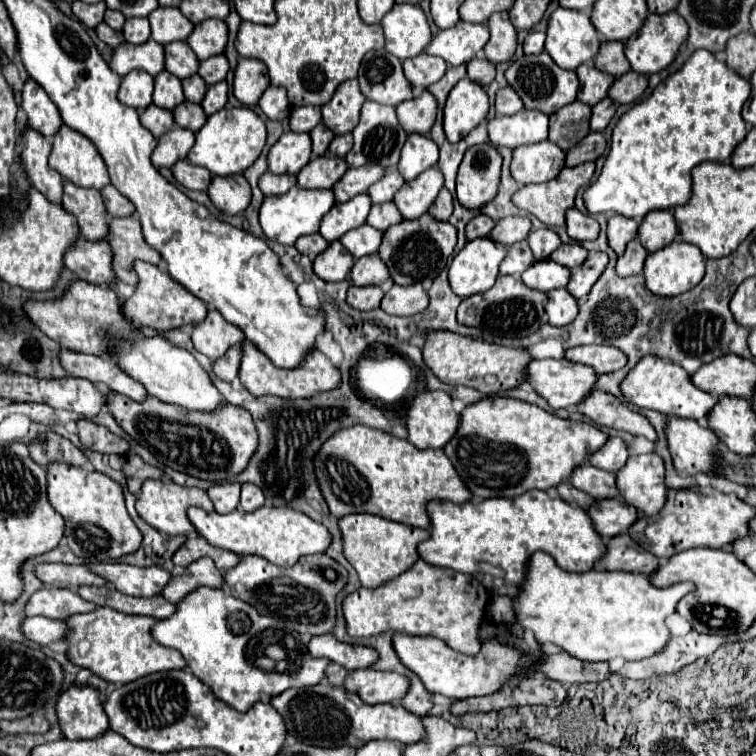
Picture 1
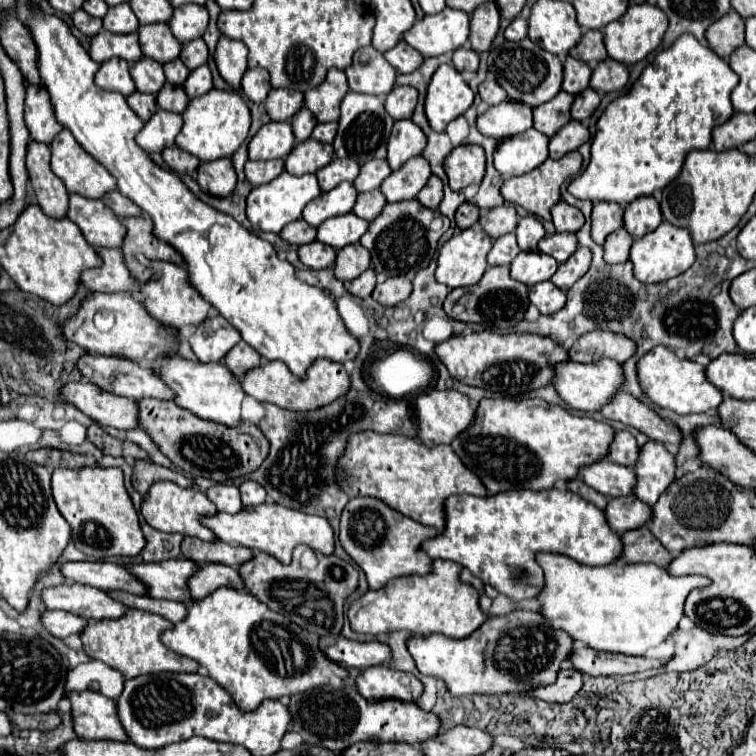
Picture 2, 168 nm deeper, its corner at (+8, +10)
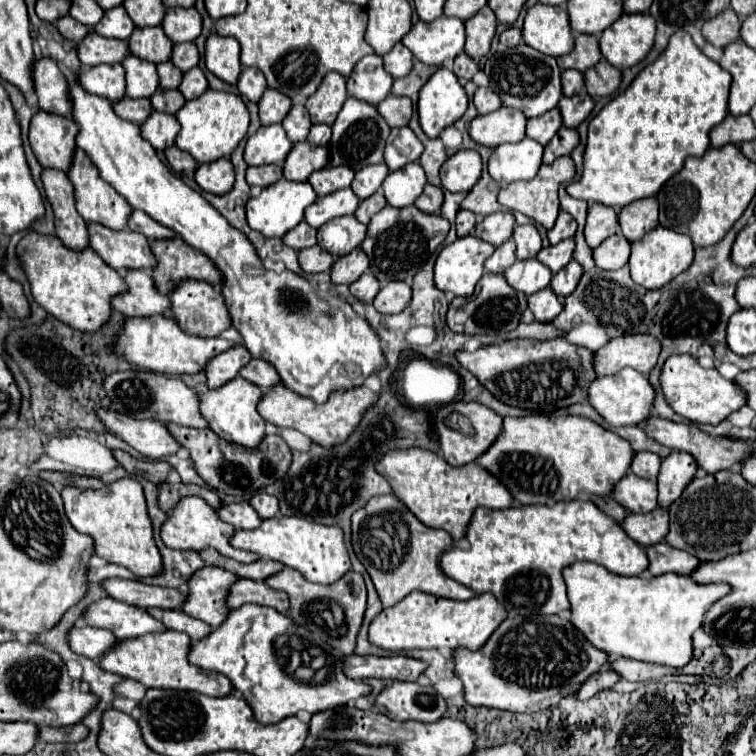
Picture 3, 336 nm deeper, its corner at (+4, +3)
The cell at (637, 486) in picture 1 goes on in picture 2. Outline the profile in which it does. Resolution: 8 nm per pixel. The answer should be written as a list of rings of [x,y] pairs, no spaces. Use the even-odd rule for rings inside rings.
[[[648,441],[640,447],[638,461],[632,469],[636,475],[632,495],[646,505],[654,505],[674,481],[674,455],[664,445]]]

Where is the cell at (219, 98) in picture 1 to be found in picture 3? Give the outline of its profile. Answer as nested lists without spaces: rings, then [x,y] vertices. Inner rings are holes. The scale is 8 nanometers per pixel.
[[[198,66],[192,68],[192,70],[188,70],[188,72],[184,72],[178,90],[182,92],[182,96],[184,96],[186,100],[198,98],[202,92],[208,90],[208,82],[206,82],[204,72],[202,72]]]

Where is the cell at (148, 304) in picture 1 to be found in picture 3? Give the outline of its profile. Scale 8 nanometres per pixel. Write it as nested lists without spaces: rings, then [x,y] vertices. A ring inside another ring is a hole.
[[[186,280],[186,282],[182,282],[174,288],[174,292],[170,294],[170,300],[172,300],[174,318],[186,334],[214,338],[214,336],[220,336],[226,328],[232,326],[232,318],[230,318],[230,312],[226,308],[222,292],[216,290],[214,286],[210,286],[208,282]]]

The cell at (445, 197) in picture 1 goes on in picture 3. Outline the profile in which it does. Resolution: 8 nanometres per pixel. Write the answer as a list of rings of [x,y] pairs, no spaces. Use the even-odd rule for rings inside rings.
[[[426,184],[426,188],[424,188],[422,196],[414,202],[414,206],[416,206],[416,208],[420,208],[422,212],[434,214],[434,212],[438,212],[438,210],[440,210],[442,202],[444,202],[444,192],[442,192],[442,188],[432,186],[432,184]]]

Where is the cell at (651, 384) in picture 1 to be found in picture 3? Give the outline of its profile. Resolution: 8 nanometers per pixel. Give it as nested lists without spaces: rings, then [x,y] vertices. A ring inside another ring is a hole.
[[[682,354],[682,356],[672,356],[666,360],[662,374],[660,374],[660,384],[664,390],[664,396],[668,404],[674,408],[674,412],[682,414],[690,422],[696,424],[720,424],[726,420],[732,412],[740,410],[746,404],[746,392],[734,382],[726,380],[718,374],[716,368],[702,368],[694,356]]]

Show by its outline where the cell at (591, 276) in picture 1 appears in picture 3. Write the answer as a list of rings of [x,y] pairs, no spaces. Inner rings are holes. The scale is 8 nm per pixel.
[[[572,260],[572,262],[568,262],[568,264],[552,278],[550,288],[554,290],[556,296],[568,296],[568,294],[574,292],[580,276],[582,276],[582,266]]]

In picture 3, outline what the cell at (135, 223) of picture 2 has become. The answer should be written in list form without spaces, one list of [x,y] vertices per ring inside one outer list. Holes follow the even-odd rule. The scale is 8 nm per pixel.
[[[174,236],[172,240],[154,240],[152,252],[158,260],[152,278],[162,294],[170,294],[182,280],[204,280],[222,286],[222,276],[214,262],[200,250],[182,242],[180,236]]]

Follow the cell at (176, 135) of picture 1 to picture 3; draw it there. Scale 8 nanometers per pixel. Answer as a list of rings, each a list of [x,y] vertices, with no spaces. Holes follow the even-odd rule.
[[[152,112],[140,124],[140,136],[146,142],[150,142],[156,150],[164,150],[172,146],[178,132],[180,132],[178,120],[172,114],[164,114],[164,112]]]

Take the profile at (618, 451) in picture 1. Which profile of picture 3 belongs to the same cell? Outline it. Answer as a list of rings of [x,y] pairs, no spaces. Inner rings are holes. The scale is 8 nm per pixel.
[[[638,452],[634,456],[634,462],[632,462],[630,470],[640,478],[656,480],[660,464],[662,464],[662,458],[658,454],[654,454],[654,452]]]

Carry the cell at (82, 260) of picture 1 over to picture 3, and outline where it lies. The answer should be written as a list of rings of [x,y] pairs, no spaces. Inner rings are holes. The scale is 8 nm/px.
[[[126,272],[128,292],[114,298],[114,310],[124,316],[166,316],[170,312],[168,296],[156,290],[150,272]]]

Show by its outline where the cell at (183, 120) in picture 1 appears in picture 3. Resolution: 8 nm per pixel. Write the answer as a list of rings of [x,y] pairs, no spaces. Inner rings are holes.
[[[158,88],[158,92],[154,92],[150,96],[152,108],[158,112],[166,112],[166,114],[176,114],[178,108],[182,108],[182,104],[186,102],[184,96],[178,90],[164,90]]]

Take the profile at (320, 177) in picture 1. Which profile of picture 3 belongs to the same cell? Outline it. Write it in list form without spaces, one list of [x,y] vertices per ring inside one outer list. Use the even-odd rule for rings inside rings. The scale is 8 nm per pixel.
[[[298,142],[292,146],[290,154],[284,160],[284,178],[304,182],[316,170],[322,170],[328,164],[328,152],[322,146],[310,142]]]

